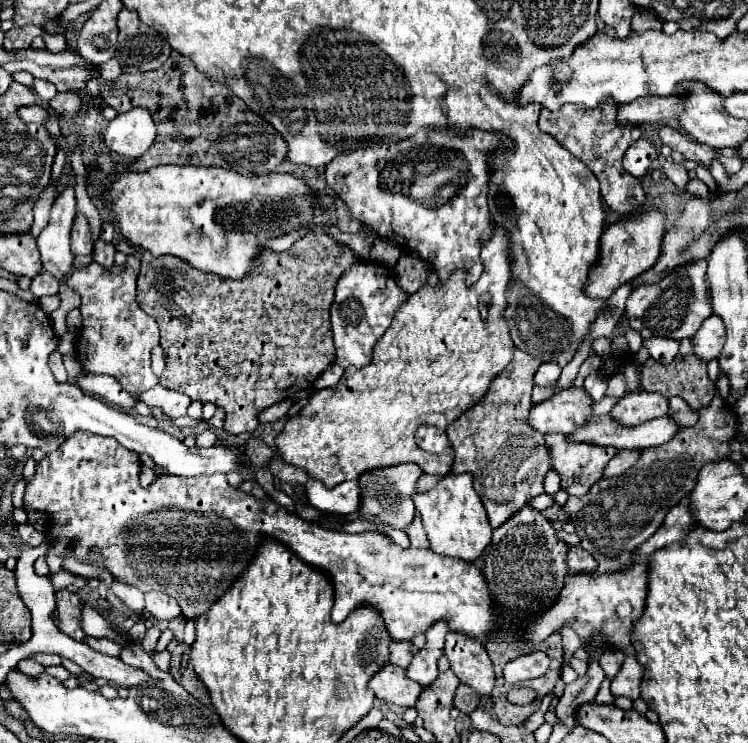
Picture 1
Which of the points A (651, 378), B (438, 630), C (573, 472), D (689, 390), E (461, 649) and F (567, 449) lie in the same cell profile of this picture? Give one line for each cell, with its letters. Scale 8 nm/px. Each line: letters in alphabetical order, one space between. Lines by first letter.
A D
B
C F
E

